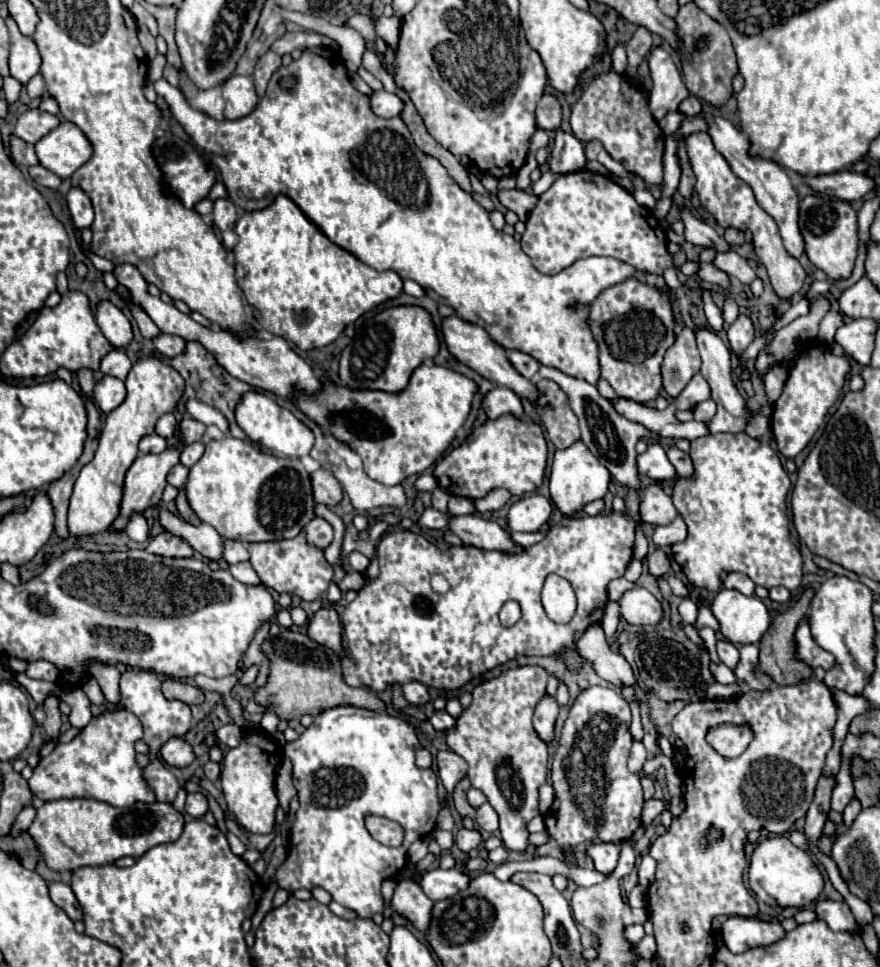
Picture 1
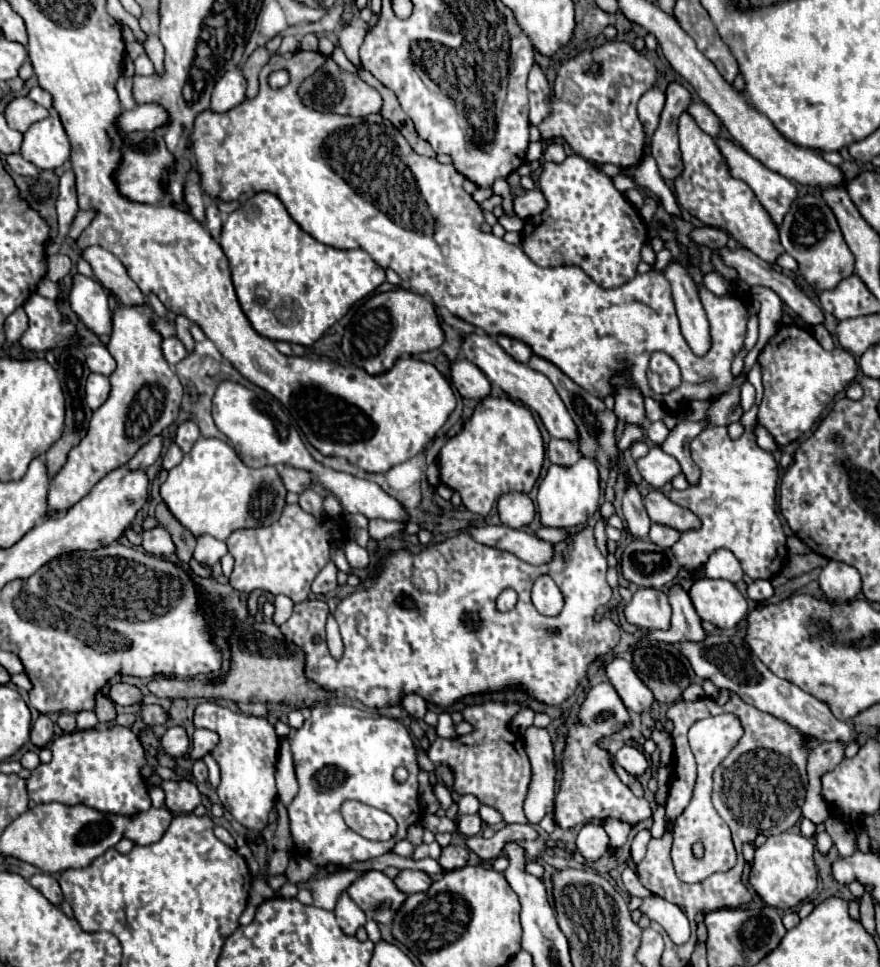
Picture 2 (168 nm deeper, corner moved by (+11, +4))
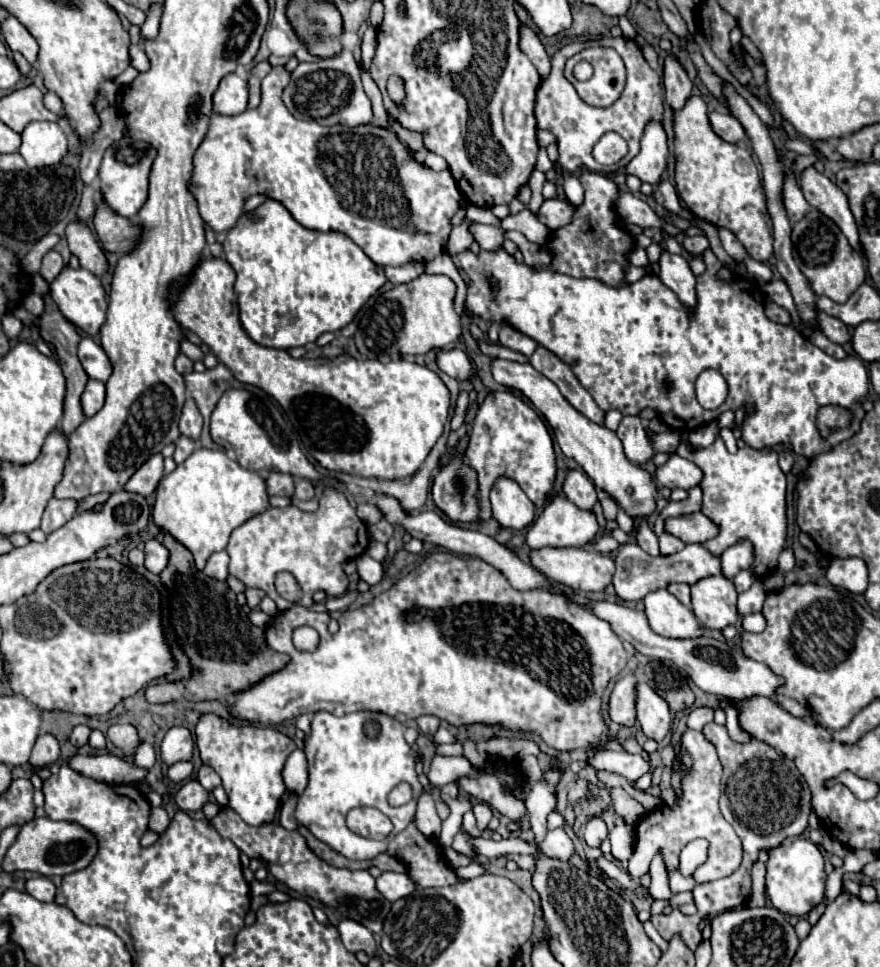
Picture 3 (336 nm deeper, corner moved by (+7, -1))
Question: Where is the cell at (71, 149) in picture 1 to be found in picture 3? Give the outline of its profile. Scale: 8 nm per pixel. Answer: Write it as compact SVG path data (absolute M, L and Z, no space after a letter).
M30 122L22 132L20 154L30 168L60 164L66 152L68 140L56 122Z

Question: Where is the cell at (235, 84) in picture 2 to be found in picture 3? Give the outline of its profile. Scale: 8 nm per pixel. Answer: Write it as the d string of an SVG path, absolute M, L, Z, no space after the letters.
M230 74L222 80L214 94L214 112L216 114L240 114L248 106L248 84L246 80Z

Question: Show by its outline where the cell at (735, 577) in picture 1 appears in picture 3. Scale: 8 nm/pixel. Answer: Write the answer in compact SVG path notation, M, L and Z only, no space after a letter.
M740 542L740 544L736 544L736 546L730 546L730 548L728 548L726 552L722 552L722 556L720 556L722 574L732 580L740 570L748 570L748 568L750 568L750 560L752 560L750 542Z

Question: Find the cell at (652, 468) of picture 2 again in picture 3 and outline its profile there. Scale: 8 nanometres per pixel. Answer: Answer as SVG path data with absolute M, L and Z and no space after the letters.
M674 454L668 458L666 464L656 468L654 480L658 486L670 488L670 490L674 490L674 488L690 490L692 486L702 482L702 470L694 462Z

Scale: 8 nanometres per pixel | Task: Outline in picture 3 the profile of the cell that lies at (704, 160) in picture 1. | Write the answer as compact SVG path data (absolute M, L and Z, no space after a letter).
M690 96L686 106L674 112L674 156L676 192L686 208L696 218L730 230L750 258L768 262L774 256L774 236L770 232L770 214L754 158L746 148L728 144L714 134L708 122L706 104L700 96Z

